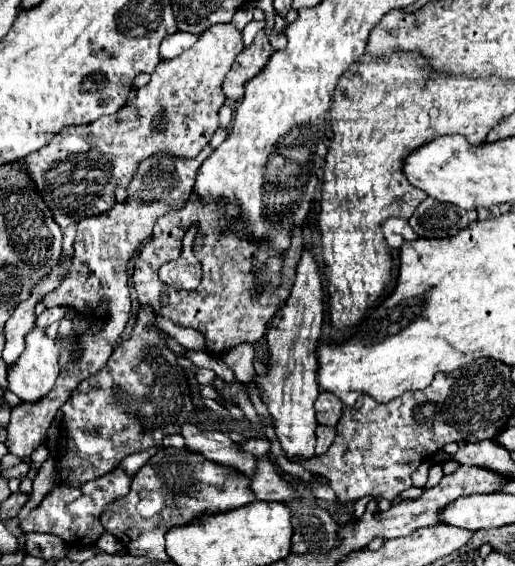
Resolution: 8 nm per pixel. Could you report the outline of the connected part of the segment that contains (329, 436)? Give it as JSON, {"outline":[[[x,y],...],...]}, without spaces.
{"outline":[[[318,426],[316,428],[316,454],[326,454],[326,450],[330,448],[330,444],[334,442],[336,438],[336,432],[334,428],[328,428],[328,426]]]}

